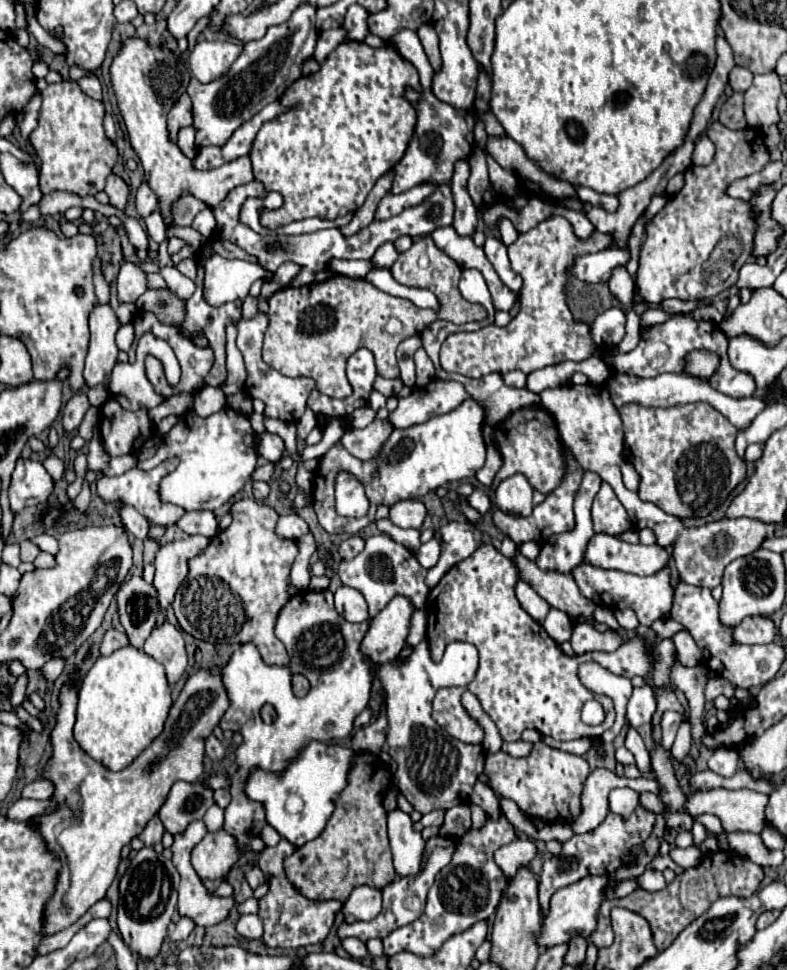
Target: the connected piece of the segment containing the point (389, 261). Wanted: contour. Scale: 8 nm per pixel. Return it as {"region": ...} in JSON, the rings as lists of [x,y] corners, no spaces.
{"region":[[[386,242],[378,248],[378,252],[374,254],[372,262],[374,262],[374,268],[390,268],[394,264],[394,260],[398,258],[398,252],[394,248],[392,242]]]}

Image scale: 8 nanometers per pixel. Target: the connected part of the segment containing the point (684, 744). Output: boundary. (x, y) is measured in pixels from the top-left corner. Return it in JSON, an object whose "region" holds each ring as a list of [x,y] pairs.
{"region":[[[680,726],[678,734],[676,734],[676,740],[674,740],[672,748],[670,748],[670,754],[672,754],[672,758],[676,762],[680,762],[680,760],[686,758],[688,750],[690,750],[690,728],[688,726]]]}

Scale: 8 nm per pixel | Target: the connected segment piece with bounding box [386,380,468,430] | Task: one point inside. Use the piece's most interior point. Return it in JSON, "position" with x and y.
{"position":[436,398]}

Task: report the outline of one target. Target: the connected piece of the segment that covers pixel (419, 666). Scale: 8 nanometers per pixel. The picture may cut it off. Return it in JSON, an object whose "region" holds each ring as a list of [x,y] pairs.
{"region":[[[422,640],[410,658],[406,662],[390,662],[386,666],[380,666],[378,676],[380,682],[386,690],[386,710],[388,710],[388,734],[386,734],[386,752],[396,760],[398,770],[396,770],[396,782],[400,792],[406,796],[406,800],[414,806],[414,810],[426,814],[432,810],[446,810],[456,804],[466,804],[472,788],[482,774],[482,762],[484,762],[484,750],[482,746],[470,746],[464,742],[454,740],[450,734],[446,734],[430,716],[432,712],[432,698],[438,688],[452,686],[466,686],[468,682],[474,680],[474,674],[478,670],[478,650],[466,642],[452,642],[441,662],[434,664],[430,660],[430,650],[426,646],[426,640]]]}

